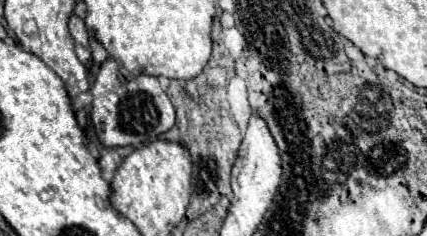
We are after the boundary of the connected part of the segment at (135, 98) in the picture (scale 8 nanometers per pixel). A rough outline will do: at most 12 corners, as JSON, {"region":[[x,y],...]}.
{"region":[[115,60],[89,92],[105,148],[153,142],[175,124],[155,76],[125,82]]}

